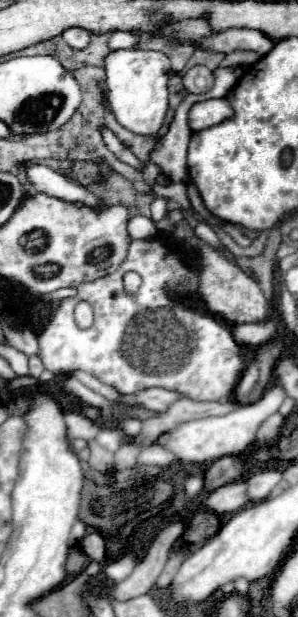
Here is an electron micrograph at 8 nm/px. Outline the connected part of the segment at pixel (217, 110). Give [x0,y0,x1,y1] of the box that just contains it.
[188,99,232,133]

